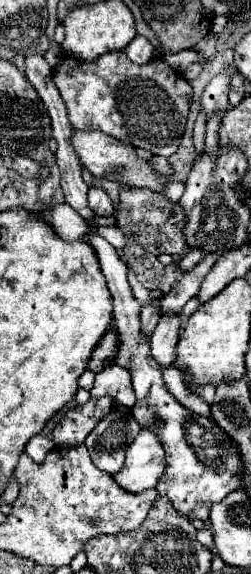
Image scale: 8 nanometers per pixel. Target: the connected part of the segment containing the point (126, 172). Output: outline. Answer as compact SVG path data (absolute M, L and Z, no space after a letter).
M72 129L72 137L70 137L70 143L76 151L76 155L80 157L82 165L96 177L104 175L104 173L110 173L112 169L122 169L118 175L112 175L112 179L118 179L122 183L128 183L128 185L136 185L136 187L144 187L144 189L150 189L150 191L158 191L162 195L166 195L168 199L172 201L178 201L184 193L184 183L170 183L166 181L164 177L160 177L144 159L138 159L136 153L134 153L134 147L130 145L124 145L122 141L118 139L112 139L110 135L104 135L102 131L80 131L80 129Z

